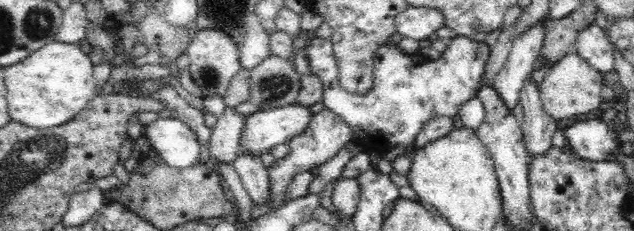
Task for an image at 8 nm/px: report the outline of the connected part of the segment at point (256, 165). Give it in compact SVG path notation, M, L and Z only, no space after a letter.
M241 152L232 164L253 202L257 205L268 203L269 175L260 156L254 156L252 152Z

